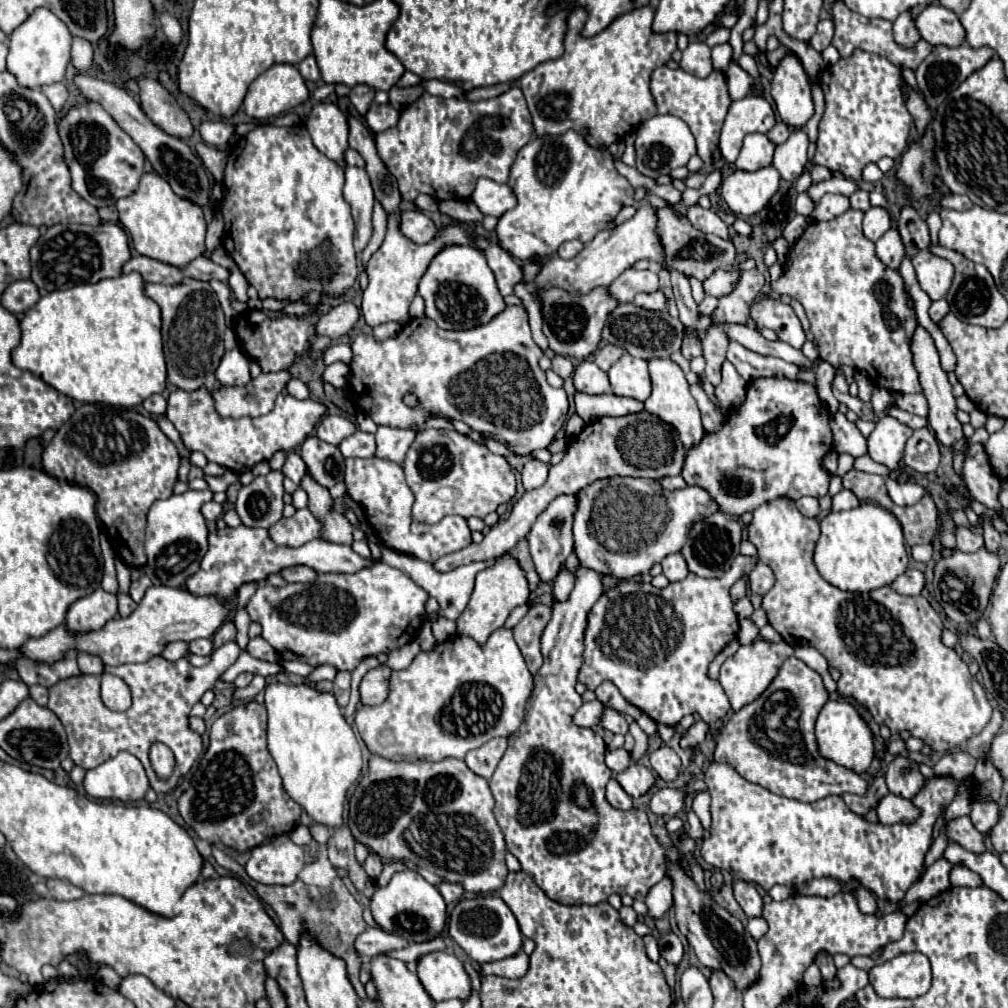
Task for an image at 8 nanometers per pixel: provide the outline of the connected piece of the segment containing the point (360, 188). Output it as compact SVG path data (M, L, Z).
M346 167L344 199L352 207L352 217L356 223L354 249L360 255L372 237L372 209L374 209L374 193L364 169Z

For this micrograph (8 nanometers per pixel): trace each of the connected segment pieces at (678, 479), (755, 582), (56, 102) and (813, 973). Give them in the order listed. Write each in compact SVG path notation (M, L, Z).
M676 475L676 477L664 477L664 479L658 479L658 483L660 483L664 489L668 489L668 491L686 487L686 481L682 479L682 475Z
M758 563L758 565L754 567L754 571L750 573L750 577L748 577L748 583L750 583L750 591L752 591L752 593L764 595L764 593L768 593L768 591L772 589L772 585L774 585L774 573L772 573L772 569L770 569L768 565Z
M54 83L54 85L48 85L48 87L42 87L42 93L50 99L50 103L54 105L54 109L56 109L58 115L60 115L62 107L64 107L64 103L66 103L66 99L68 99L68 91L66 91L64 83Z
M810 965L804 971L804 983L812 985L812 987L822 987L822 975L820 975L820 971L818 971L816 965Z

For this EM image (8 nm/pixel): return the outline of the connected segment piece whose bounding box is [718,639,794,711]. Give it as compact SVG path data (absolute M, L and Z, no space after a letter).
M756 639L750 645L740 645L740 649L728 657L724 661L724 665L720 667L720 685L724 689L724 693L730 699L730 705L734 711L740 711L744 705L752 703L756 697L760 697L764 693L764 689L772 683L772 679L776 677L780 665L794 653L794 649L786 643L770 643L764 639Z

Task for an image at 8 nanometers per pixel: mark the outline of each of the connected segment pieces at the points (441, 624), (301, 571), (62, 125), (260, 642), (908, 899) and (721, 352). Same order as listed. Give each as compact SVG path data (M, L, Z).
M436 619L432 621L432 633L438 643L442 643L444 639L452 639L456 635L456 623L448 619Z
M290 567L290 569L284 569L280 573L288 583L312 583L312 579L316 579L316 571L312 571L310 567Z
M96 101L70 107L58 123L60 141L64 145L64 159L72 175L72 189L94 207L114 205L118 199L136 191L142 171L144 153L140 147L118 127L118 123Z
M262 637L250 639L248 651L250 651L250 655L256 657L256 659L262 659L262 661L268 661L268 663L282 663L280 655L276 655L276 649L274 649L268 641L264 641Z
M944 857L934 861L926 869L926 873L906 891L906 897L904 897L904 901L900 905L912 903L912 901L924 903L924 901L932 899L934 895L938 895L940 891L946 891L950 887L950 871L954 867L960 867L960 865L948 863L948 859L944 859Z
M718 325L706 331L706 337L702 341L704 347L704 359L706 359L706 377L712 381L712 385L720 383L720 369L722 363L726 361L726 347L728 347L728 337L720 331Z

